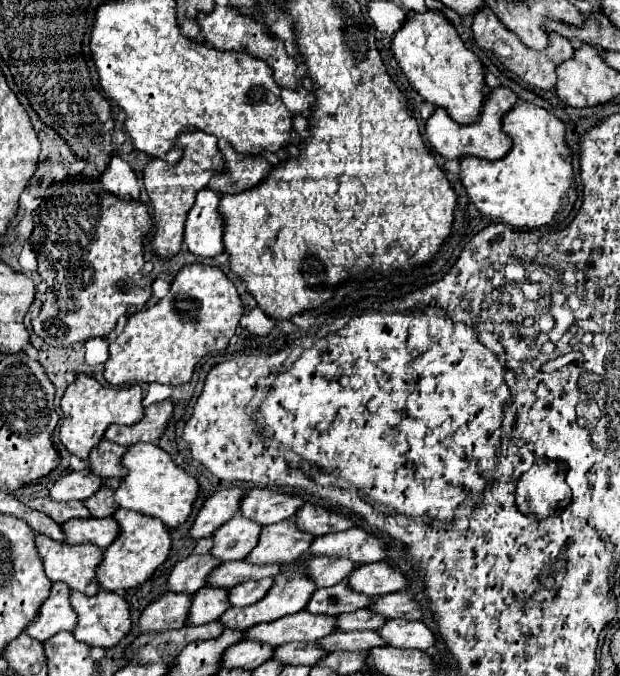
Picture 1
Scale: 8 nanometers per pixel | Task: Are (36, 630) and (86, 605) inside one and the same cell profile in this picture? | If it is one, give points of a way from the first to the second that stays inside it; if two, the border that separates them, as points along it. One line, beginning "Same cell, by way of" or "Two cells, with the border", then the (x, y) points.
Two cells, with the border (72, 591), (70, 595), (71, 606), (73, 606), (78, 616), (78, 624), (73, 633)

